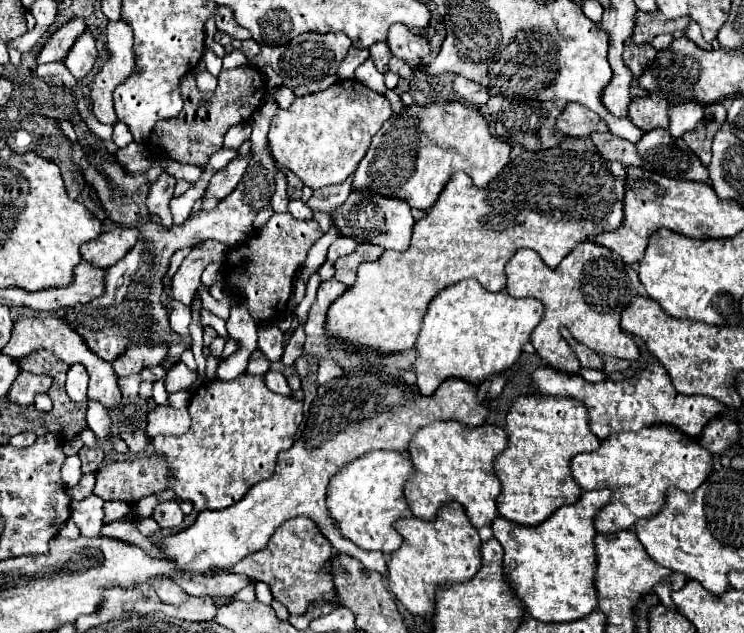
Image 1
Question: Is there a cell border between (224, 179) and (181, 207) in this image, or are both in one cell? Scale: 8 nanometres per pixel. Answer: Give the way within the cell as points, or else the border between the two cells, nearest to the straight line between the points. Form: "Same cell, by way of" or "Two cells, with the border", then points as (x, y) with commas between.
Two cells, with the border (202, 198), (204, 194), (204, 189), (206, 189), (208, 181), (213, 177), (214, 172)

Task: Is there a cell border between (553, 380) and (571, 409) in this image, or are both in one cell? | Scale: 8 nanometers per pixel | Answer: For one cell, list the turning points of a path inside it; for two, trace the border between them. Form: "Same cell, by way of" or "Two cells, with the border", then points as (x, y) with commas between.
Two cells, with the border (532, 391), (543, 396), (574, 398), (585, 404), (589, 411), (591, 431), (601, 440)

